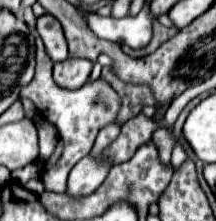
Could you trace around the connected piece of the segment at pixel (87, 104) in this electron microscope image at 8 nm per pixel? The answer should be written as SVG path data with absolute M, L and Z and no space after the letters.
M36 41L36 75L28 85L22 87L20 95L30 99L36 105L38 113L44 115L58 129L58 145L56 145L56 151L52 153L52 157L48 159L48 163L44 165L42 181L46 185L46 191L64 193L70 169L92 149L98 131L102 127L114 123L114 119L118 117L118 111L122 107L122 99L112 89L112 85L108 81L104 81L102 77L88 81L80 89L74 89L74 91L58 87L56 81L52 79L52 65L54 63L46 53L44 43Z

